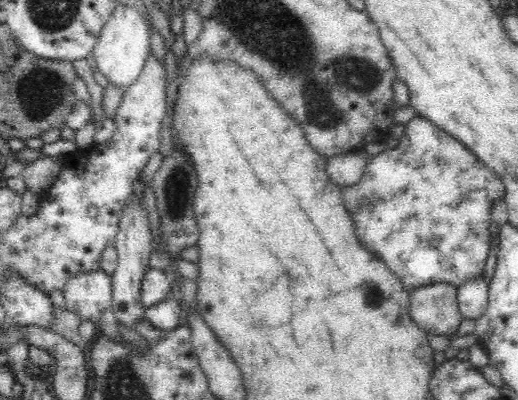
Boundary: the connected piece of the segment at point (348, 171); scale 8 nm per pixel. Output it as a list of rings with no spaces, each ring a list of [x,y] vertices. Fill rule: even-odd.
[[[355,151],[328,157],[325,164],[326,172],[331,183],[341,187],[357,183],[366,170],[369,156],[366,151]]]

